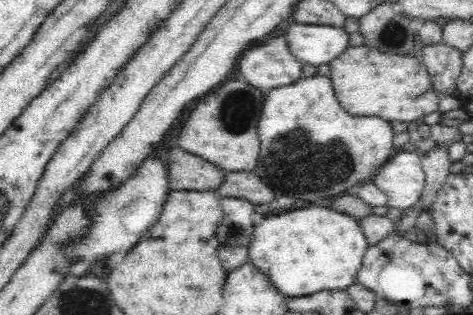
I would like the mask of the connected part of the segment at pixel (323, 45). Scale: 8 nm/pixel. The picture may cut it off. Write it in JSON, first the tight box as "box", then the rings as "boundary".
{"box":[282,21,348,64],"boundary":[[[292,21],[282,33],[287,39],[288,51],[303,64],[329,64],[348,46],[344,28],[331,25],[308,25]]]}

